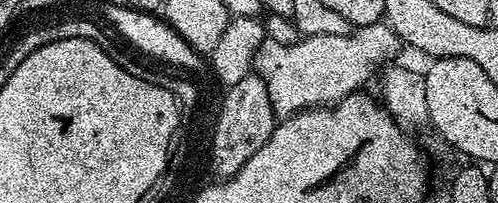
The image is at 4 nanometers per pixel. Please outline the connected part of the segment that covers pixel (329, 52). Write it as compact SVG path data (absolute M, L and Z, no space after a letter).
M380 20L368 26L357 26L345 36L300 37L297 44L277 44L264 40L255 53L254 73L265 80L269 100L279 116L290 116L301 110L326 108L345 96L356 93L374 66L390 63L401 51L397 32Z

